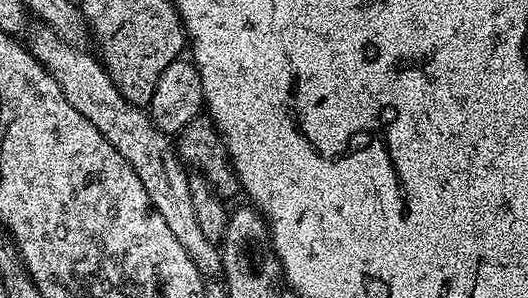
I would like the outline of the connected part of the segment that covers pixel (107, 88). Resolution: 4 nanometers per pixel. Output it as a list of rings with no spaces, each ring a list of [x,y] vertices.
[[[49,26],[39,27],[33,35],[33,45],[31,44],[33,57],[55,79],[71,107],[91,122],[123,155],[139,176],[144,191],[151,199],[153,209],[159,211],[159,215],[163,215],[163,223],[171,227],[171,232],[175,239],[179,239],[183,251],[191,255],[191,263],[195,263],[202,278],[220,278],[223,273],[220,248],[209,241],[198,226],[198,220],[195,219],[195,203],[191,203],[188,172],[172,147],[170,138],[154,125],[142,108],[123,99],[109,73],[94,54],[91,56],[85,53],[86,50],[61,39]]]

